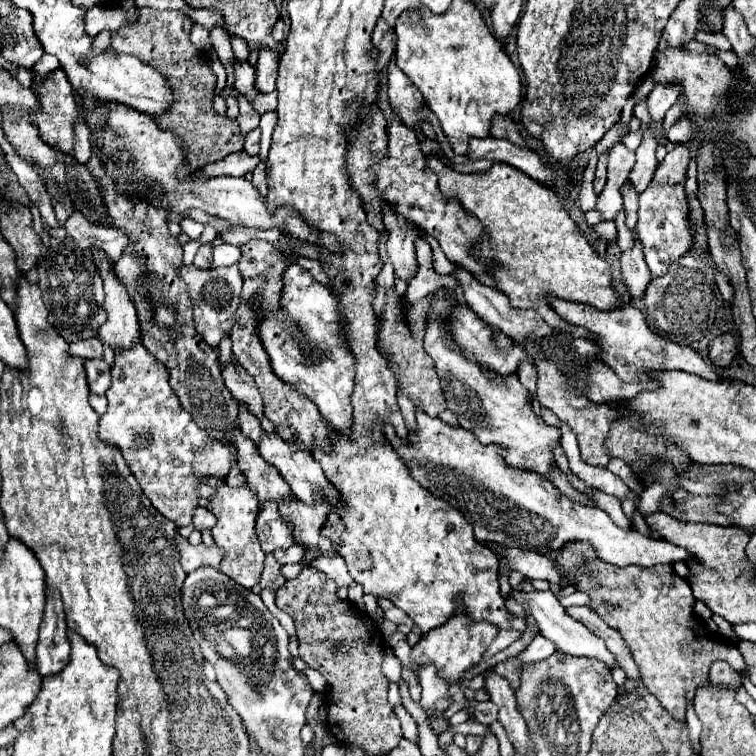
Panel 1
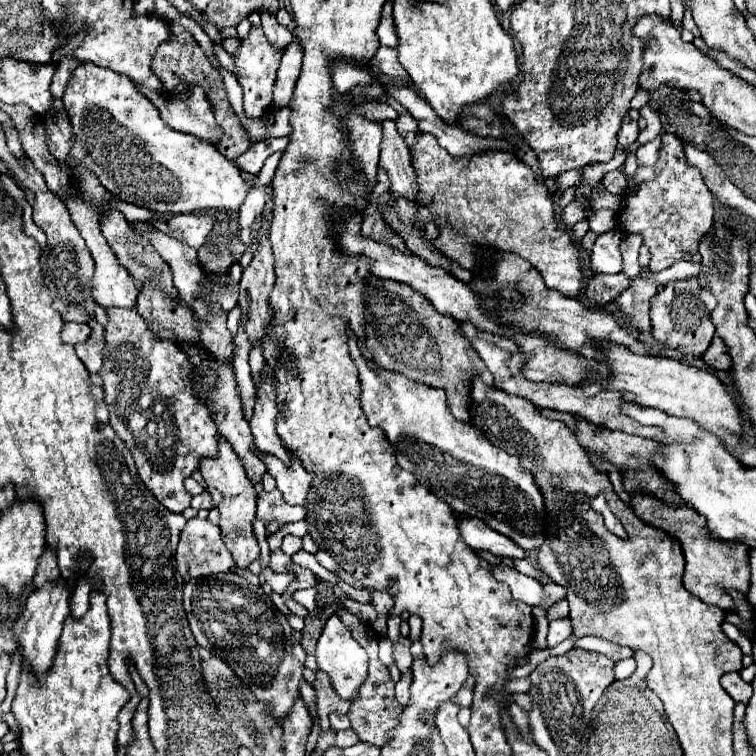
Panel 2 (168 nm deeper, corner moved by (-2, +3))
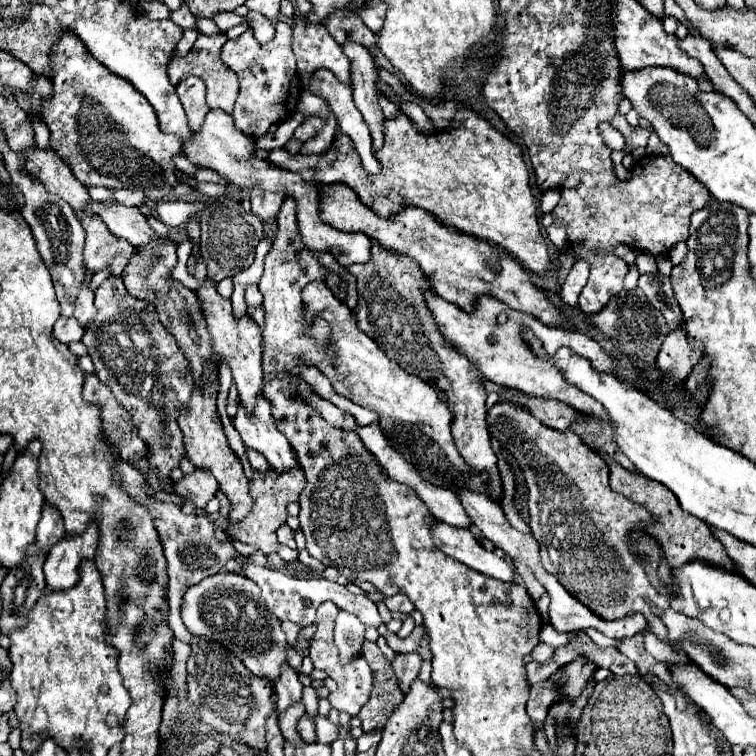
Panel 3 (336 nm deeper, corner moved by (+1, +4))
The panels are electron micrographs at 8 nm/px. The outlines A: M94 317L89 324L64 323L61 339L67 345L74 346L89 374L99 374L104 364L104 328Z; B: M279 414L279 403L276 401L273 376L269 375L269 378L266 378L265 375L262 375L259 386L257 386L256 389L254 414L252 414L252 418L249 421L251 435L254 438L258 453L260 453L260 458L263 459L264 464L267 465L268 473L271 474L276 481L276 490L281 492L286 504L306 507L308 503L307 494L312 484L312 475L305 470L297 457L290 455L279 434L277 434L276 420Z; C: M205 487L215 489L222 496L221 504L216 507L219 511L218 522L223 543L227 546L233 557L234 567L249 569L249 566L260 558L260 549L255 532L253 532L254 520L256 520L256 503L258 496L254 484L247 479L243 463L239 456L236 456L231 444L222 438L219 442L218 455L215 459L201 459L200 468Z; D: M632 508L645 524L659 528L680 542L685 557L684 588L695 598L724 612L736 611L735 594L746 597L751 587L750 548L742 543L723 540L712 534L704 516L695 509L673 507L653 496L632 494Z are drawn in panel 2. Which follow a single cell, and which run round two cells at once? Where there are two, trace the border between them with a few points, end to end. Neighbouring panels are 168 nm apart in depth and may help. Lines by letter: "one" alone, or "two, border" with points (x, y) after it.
A: two, border (88, 324), (91, 328), (90, 335), (86, 340), (74, 347)
B: two, border (260, 453), (271, 453), (288, 465), (293, 456)
C: one
D: one

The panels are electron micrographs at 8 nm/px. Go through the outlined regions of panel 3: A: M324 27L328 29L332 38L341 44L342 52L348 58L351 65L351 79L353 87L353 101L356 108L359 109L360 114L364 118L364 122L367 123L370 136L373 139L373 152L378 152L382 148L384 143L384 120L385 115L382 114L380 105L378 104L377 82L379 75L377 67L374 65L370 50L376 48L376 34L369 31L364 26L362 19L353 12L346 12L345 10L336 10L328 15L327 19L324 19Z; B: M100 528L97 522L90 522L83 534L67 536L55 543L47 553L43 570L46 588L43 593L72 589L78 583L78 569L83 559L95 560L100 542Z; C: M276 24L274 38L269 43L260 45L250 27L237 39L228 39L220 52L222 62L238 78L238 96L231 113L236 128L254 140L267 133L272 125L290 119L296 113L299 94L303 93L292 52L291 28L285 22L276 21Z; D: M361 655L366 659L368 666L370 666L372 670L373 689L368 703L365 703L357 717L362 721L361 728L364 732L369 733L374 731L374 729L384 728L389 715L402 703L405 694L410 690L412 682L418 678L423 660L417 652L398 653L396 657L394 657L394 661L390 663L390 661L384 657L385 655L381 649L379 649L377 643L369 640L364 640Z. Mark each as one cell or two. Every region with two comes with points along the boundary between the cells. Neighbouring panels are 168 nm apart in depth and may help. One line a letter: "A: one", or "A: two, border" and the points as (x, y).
A: two, border (340, 43), (345, 40), (353, 40), (363, 44), (369, 50)
B: one
C: one
D: two, border (391, 663), (399, 688), (404, 694)

